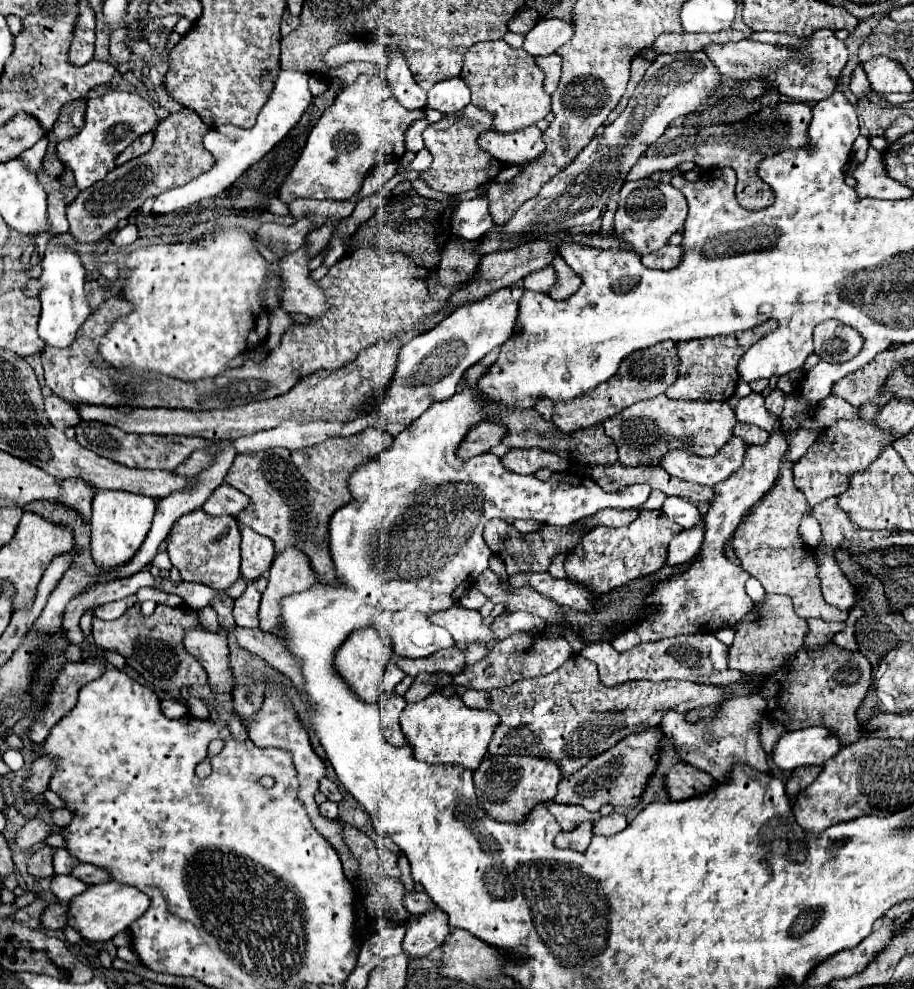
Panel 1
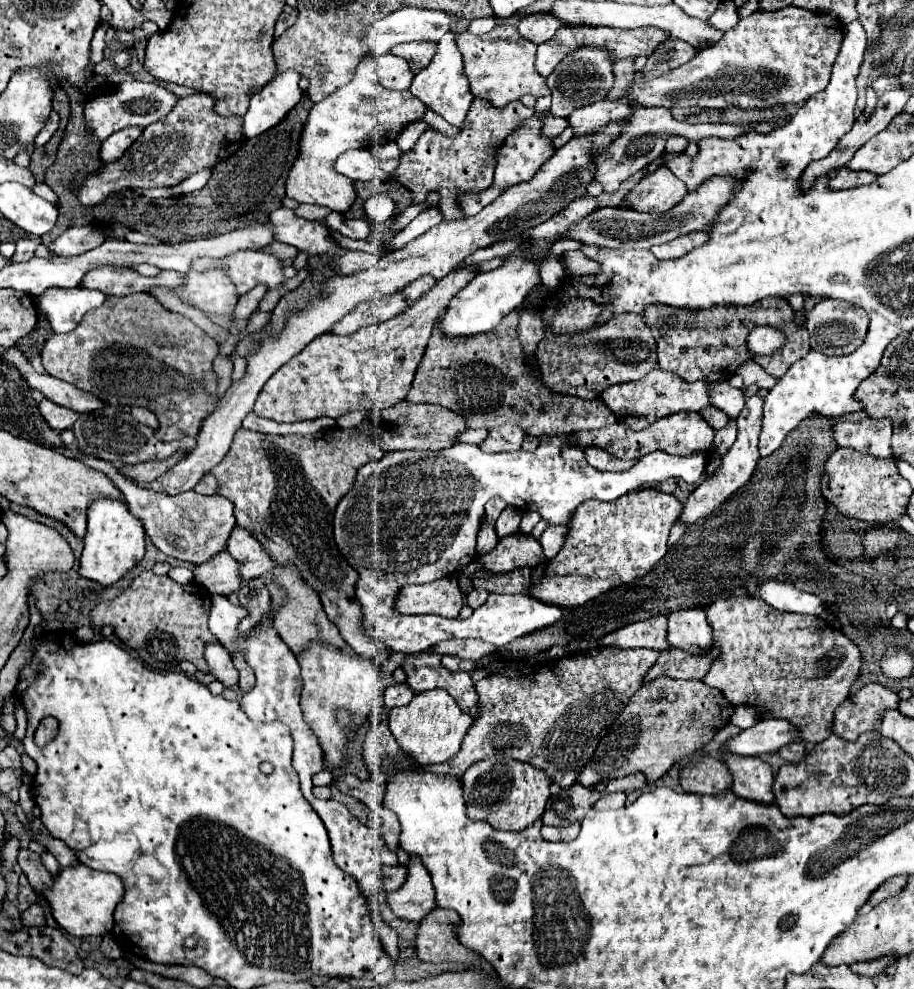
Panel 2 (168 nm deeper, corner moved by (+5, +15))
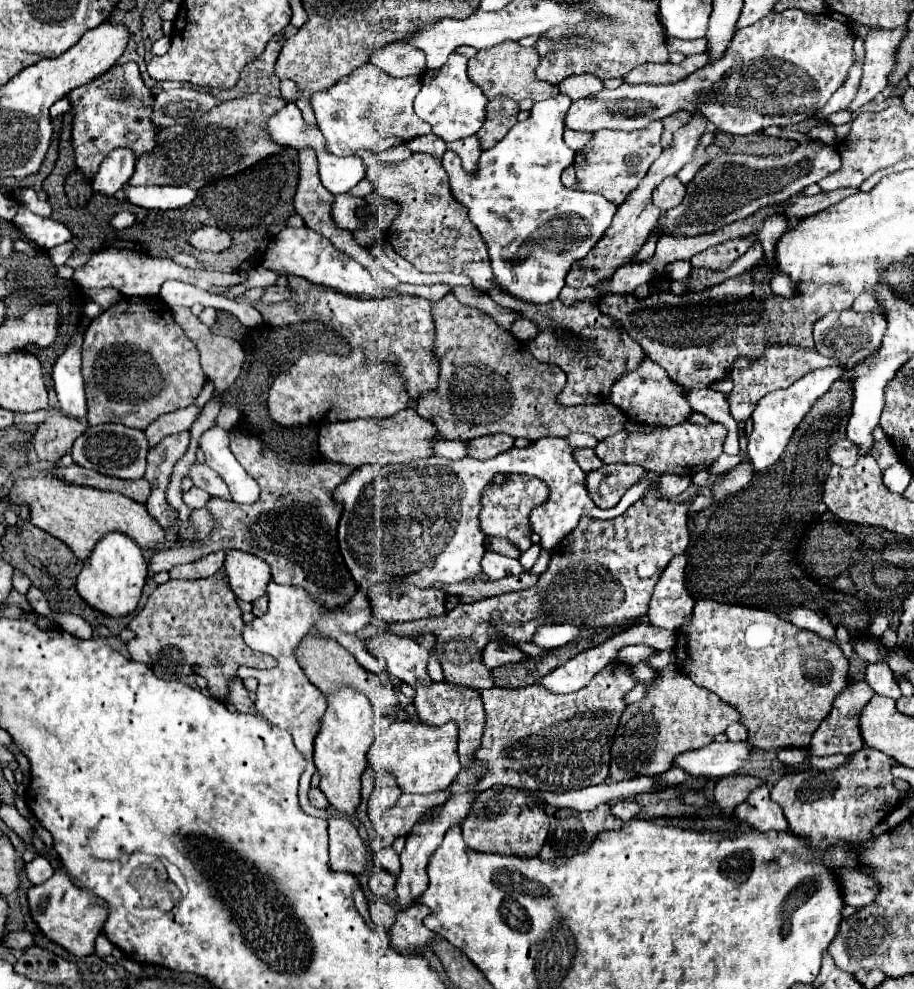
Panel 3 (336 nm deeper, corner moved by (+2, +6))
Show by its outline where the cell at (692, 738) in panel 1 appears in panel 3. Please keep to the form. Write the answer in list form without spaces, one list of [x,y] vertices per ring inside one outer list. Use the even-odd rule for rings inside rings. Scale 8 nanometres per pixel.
[[[758,786],[752,794],[734,810],[738,820],[752,824],[752,828],[766,832],[766,830],[788,830],[788,822],[782,814],[782,808],[770,800],[770,788]]]

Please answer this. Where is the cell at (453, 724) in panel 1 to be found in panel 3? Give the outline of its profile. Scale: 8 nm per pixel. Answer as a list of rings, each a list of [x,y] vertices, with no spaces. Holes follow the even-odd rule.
[[[392,722],[380,736],[376,736],[368,758],[376,774],[392,772],[402,792],[428,794],[450,786],[462,770],[458,756],[458,724],[428,726],[422,722]]]

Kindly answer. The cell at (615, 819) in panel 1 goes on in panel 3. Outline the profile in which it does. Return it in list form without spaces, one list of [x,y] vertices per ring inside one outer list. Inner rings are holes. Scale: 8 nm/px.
[[[620,800],[620,802],[616,802],[616,804],[612,804],[612,814],[614,814],[614,818],[618,818],[618,820],[622,820],[622,822],[628,822],[630,818],[634,818],[638,812],[640,812],[640,804],[636,804],[636,802],[630,802],[630,800]]]

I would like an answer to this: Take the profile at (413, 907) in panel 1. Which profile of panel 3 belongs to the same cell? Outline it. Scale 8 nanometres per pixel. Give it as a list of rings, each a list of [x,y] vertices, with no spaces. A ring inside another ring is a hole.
[[[374,866],[372,874],[370,874],[370,888],[376,896],[380,898],[386,898],[396,886],[396,876],[388,874],[388,870],[380,868],[380,866]]]

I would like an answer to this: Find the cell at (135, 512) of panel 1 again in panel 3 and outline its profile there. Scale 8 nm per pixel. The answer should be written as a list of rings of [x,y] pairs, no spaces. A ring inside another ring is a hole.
[[[108,532],[98,540],[82,572],[78,574],[76,590],[92,608],[108,616],[126,616],[140,600],[146,582],[146,570],[148,564],[144,560],[142,548],[124,532]]]

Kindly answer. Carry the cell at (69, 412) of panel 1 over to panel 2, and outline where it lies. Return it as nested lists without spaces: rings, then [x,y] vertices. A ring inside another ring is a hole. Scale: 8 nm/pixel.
[[[43,399],[43,401],[39,403],[39,413],[41,413],[43,419],[49,423],[49,427],[55,429],[57,433],[61,433],[61,431],[65,431],[65,429],[71,429],[73,423],[75,423],[77,417],[79,417],[79,413],[69,411],[69,409],[65,409],[65,407],[61,407],[61,405],[55,405],[55,403],[49,401],[49,399]]]

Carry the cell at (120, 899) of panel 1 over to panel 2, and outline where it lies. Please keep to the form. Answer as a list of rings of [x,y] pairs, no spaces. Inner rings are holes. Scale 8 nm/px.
[[[73,865],[73,867],[63,867],[59,869],[57,875],[53,875],[53,887],[45,887],[45,897],[51,905],[51,913],[55,917],[55,921],[73,937],[89,937],[89,935],[107,935],[113,929],[113,909],[115,905],[121,901],[125,887],[121,883],[121,879],[113,873],[101,873],[95,871],[87,865]]]

